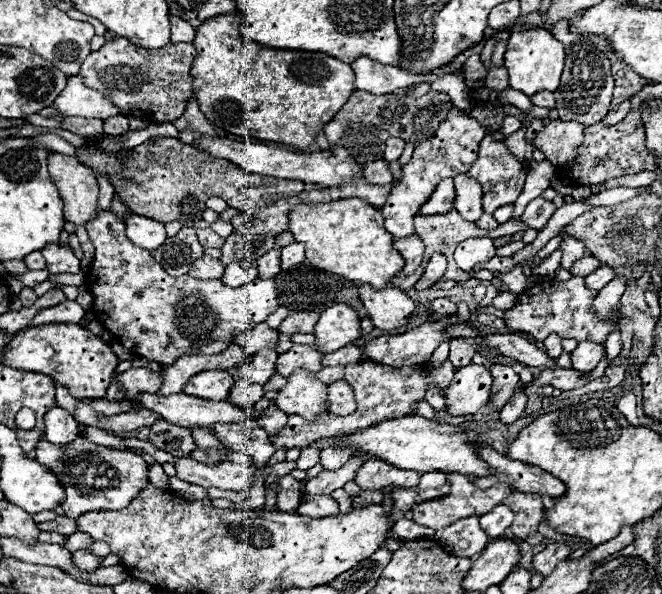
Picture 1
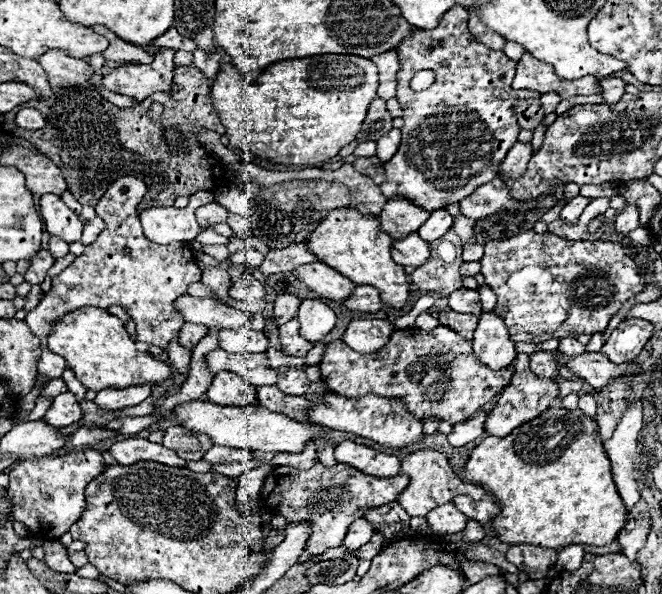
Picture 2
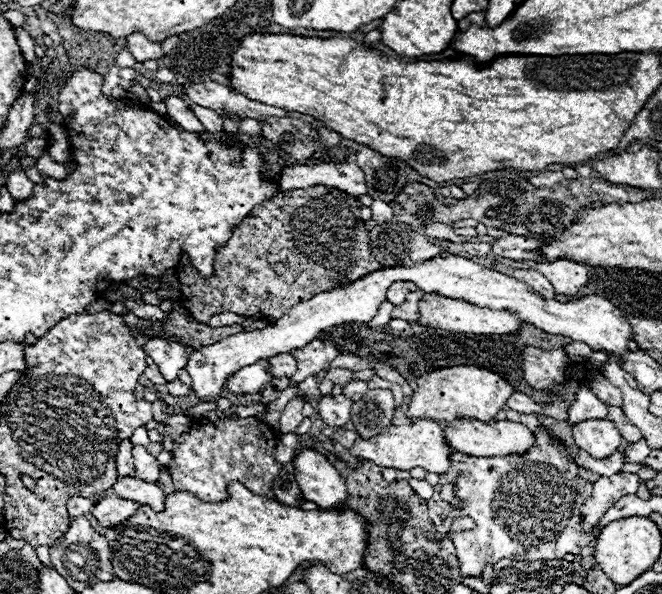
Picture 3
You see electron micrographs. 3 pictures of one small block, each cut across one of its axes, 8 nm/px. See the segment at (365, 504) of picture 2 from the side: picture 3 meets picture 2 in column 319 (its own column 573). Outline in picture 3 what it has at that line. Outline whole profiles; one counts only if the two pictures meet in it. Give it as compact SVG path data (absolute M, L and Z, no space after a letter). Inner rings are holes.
M546 428L536 430L534 436L536 436L534 446L532 446L530 450L526 450L524 454L516 454L516 456L475 457L462 456L462 454L452 454L452 456L450 456L450 458L452 458L452 460L450 460L450 470L448 470L446 474L440 474L440 482L434 486L436 494L426 502L426 504L428 504L428 516L432 518L432 524L434 524L434 528L436 528L436 534L434 534L434 536L428 534L426 538L438 542L438 540L444 540L444 538L448 536L448 538L454 542L454 546L456 546L456 558L458 558L458 562L460 562L460 572L462 572L464 576L480 576L480 574L482 574L482 568L484 568L486 564L496 564L496 562L502 560L502 558L524 560L524 562L536 562L536 560L540 560L540 562L546 562L546 560L560 560L564 554L580 554L580 550L582 550L584 546L588 546L588 544L594 540L592 536L588 536L588 534L584 534L584 532L580 530L580 506L582 506L582 504L586 502L586 498L592 494L592 482L588 482L588 480L584 480L584 478L578 476L578 466L568 458L568 452L562 450L564 446L556 440L556 436L554 436L550 430L546 430ZM454 480L456 480L454 496L456 496L458 500L464 502L464 508L462 508L462 510L452 508L448 502L444 502L444 500L440 498L440 488L442 488L444 484L454 484ZM458 516L470 516L470 518L474 520L474 528L472 528L470 532L450 532L452 518L458 518Z

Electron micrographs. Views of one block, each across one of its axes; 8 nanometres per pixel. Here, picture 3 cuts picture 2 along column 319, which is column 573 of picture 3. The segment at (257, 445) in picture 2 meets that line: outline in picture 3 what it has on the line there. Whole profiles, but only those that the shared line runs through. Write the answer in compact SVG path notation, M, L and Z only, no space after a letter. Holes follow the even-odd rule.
M584 420L572 426L576 446L594 458L606 458L622 444L622 436L610 420Z

